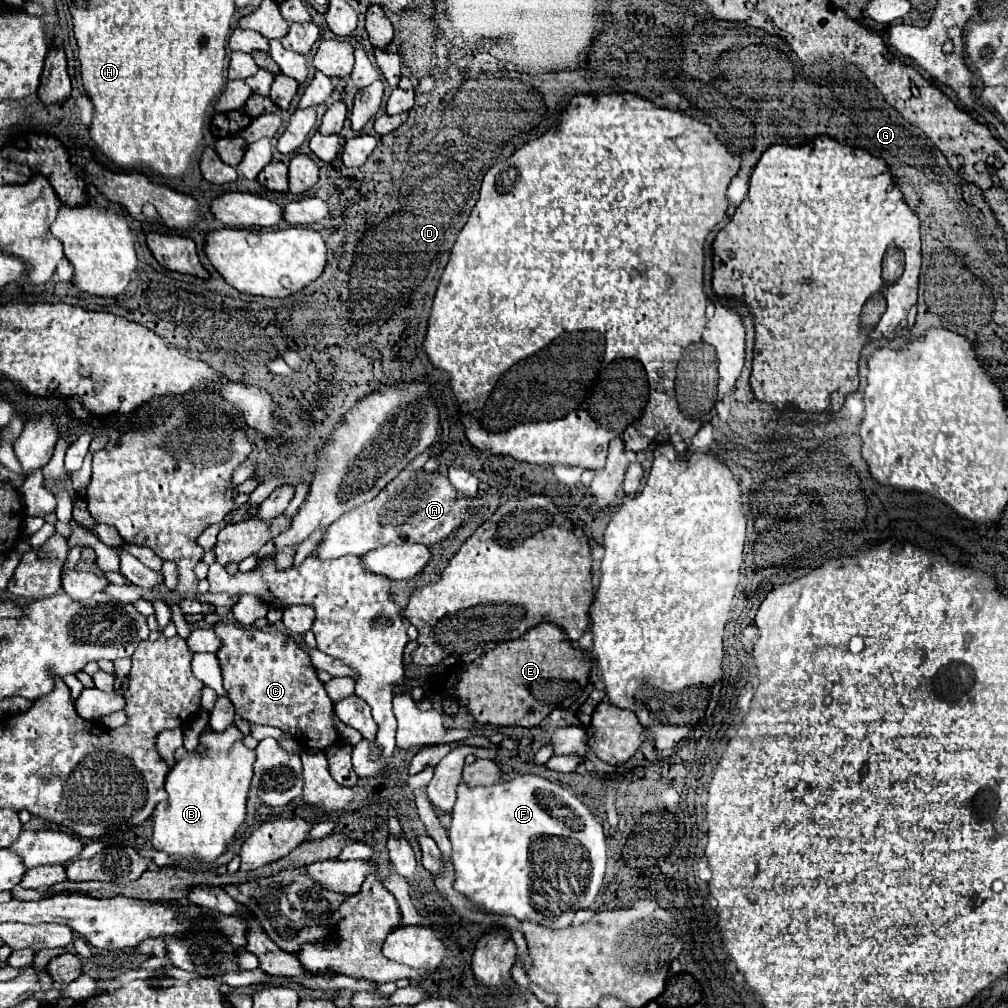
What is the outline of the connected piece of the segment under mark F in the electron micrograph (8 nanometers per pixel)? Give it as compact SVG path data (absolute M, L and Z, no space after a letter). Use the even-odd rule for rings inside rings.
M532 774L496 786L466 788L460 784L451 816L451 862L456 870L454 890L464 894L480 910L544 924L546 920L562 916L566 910L586 910L594 904L604 880L606 840L602 824L572 790ZM550 836L560 836L564 842L546 842L544 838Z

